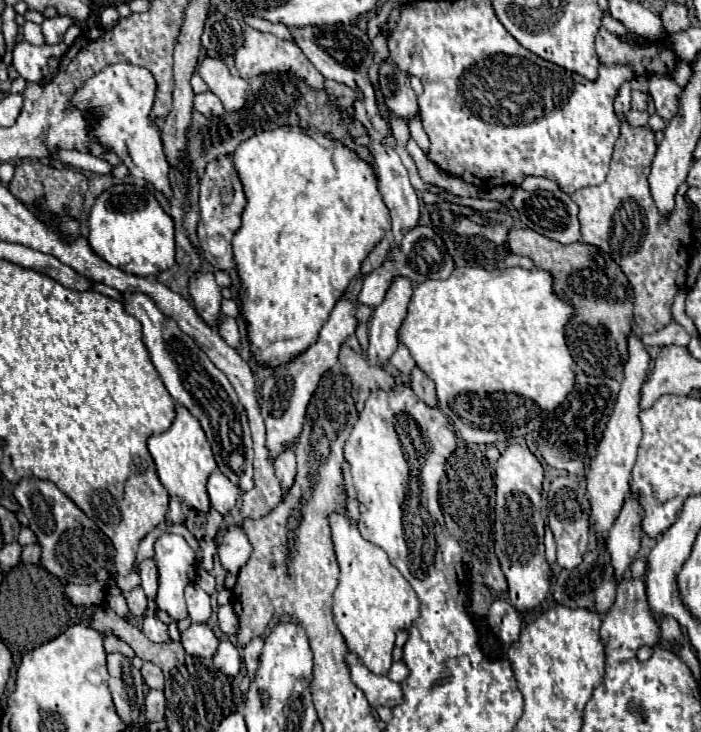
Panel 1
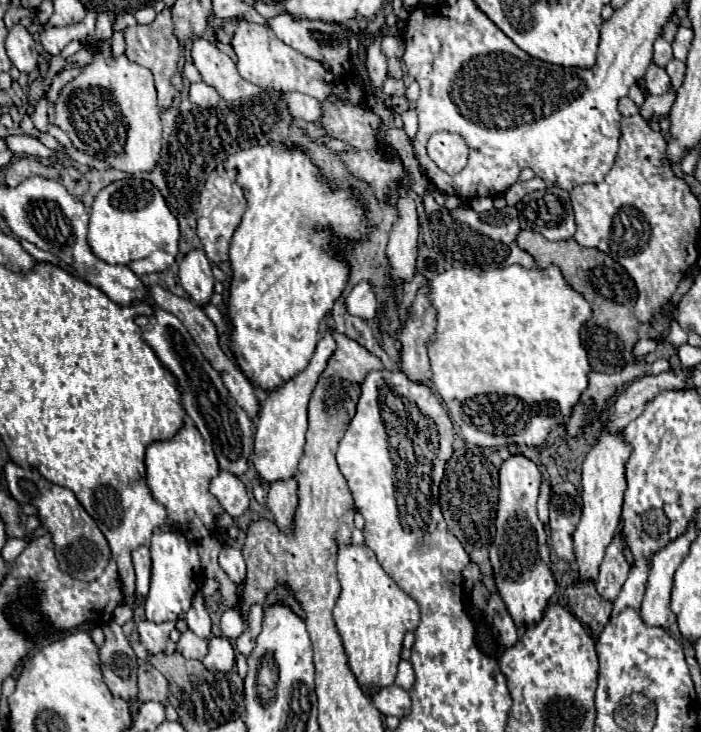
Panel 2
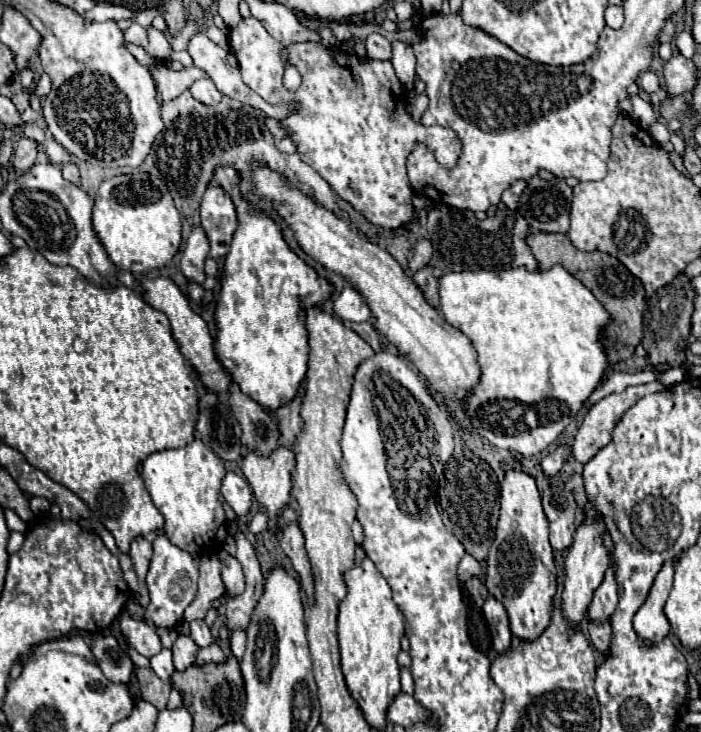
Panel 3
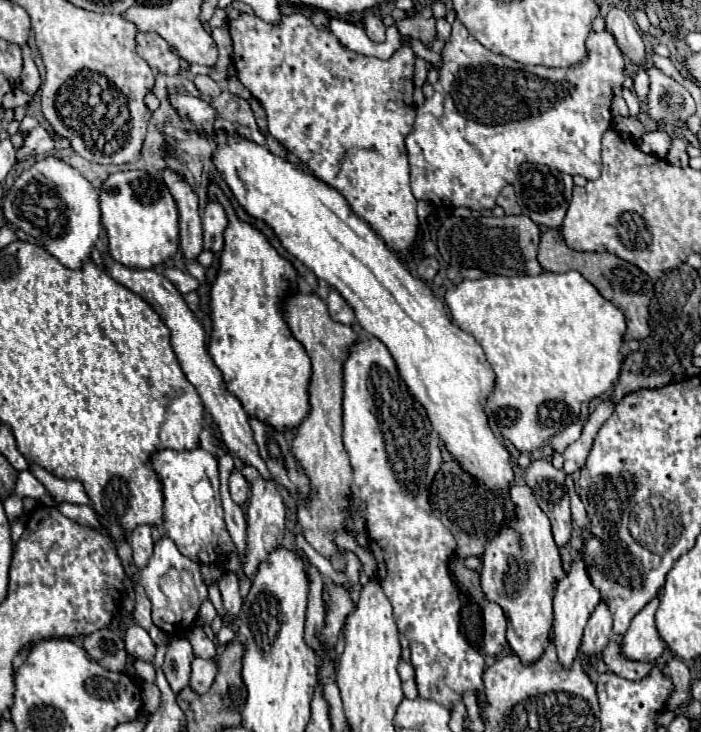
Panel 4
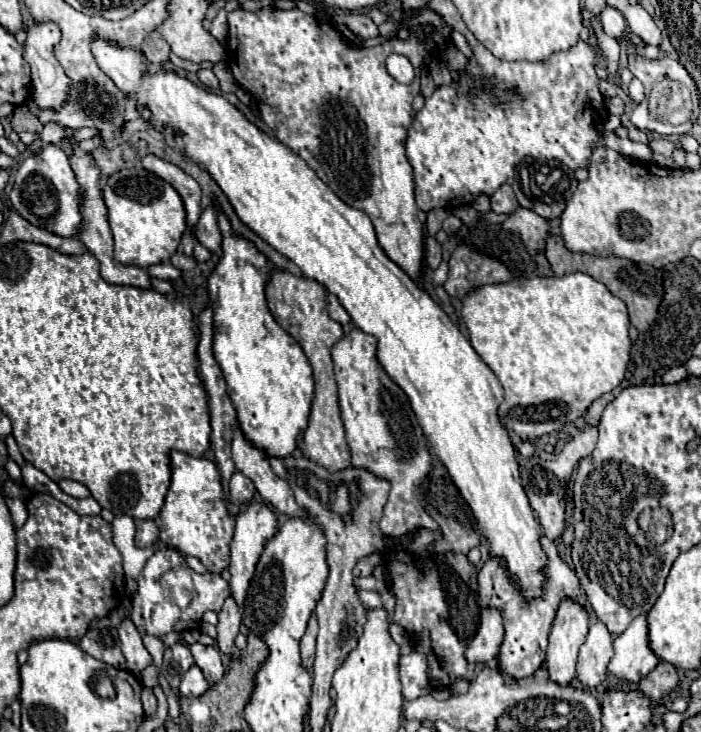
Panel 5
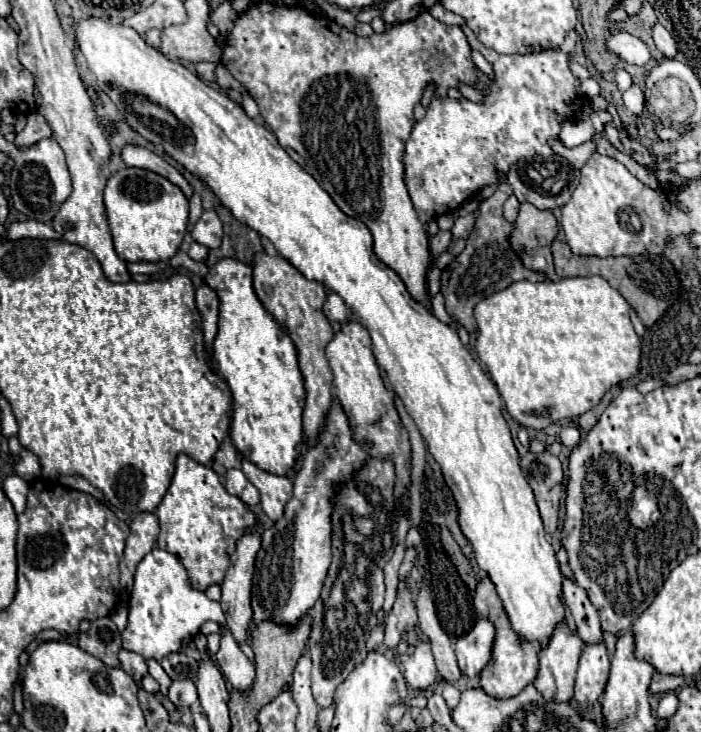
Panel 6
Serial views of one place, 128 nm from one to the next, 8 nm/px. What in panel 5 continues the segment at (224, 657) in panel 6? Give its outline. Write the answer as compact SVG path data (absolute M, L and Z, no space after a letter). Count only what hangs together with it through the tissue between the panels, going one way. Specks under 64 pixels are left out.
M228 596L224 600L224 606L222 610L218 612L218 648L222 652L226 652L228 656L238 656L240 650L234 648L234 638L238 634L238 628L240 628L240 622L242 622L242 614L240 614L240 608L238 604L234 602L232 596Z

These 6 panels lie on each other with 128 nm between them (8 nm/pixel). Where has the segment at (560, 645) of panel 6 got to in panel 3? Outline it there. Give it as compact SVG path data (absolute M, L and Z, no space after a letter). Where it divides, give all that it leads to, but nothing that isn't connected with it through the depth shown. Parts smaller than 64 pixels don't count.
M588 500L584 506L584 520L576 528L574 544L568 550L566 564L564 564L566 580L564 580L564 592L562 592L562 612L572 626L576 626L584 618L588 604L592 602L592 592L600 586L600 580L604 578L604 568L608 568L608 564L610 564L610 552L604 546L604 536L606 536L604 518L594 508L594 504Z

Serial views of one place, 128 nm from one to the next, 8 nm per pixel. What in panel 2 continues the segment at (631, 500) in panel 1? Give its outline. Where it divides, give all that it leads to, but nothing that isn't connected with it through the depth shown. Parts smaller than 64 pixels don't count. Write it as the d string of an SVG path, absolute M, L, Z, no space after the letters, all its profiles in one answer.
M618 532L610 542L610 546L606 548L606 556L600 564L598 588L600 588L600 594L608 600L614 600L620 594L620 588L626 582L630 572L630 564L624 558L624 548L626 548L624 536L622 532Z

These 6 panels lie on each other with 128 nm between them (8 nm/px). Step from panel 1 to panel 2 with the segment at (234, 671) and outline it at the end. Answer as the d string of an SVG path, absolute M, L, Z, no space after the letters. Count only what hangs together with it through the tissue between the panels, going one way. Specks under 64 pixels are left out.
M212 636L208 646L208 656L202 660L210 672L230 672L236 664L236 654L226 636Z

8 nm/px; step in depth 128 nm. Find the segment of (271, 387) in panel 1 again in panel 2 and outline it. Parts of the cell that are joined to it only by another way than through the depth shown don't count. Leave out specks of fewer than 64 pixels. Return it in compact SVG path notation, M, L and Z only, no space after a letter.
M326 328L306 370L302 370L300 374L296 374L282 386L268 390L268 396L260 408L260 414L258 414L256 436L254 436L254 456L252 456L254 470L266 482L276 482L276 480L296 474L296 466L300 462L302 448L304 448L304 434L308 428L308 418L306 418L308 400L310 400L310 394L312 394L320 374L324 372L330 356L334 354L334 350L336 350L336 342L332 338L332 328Z

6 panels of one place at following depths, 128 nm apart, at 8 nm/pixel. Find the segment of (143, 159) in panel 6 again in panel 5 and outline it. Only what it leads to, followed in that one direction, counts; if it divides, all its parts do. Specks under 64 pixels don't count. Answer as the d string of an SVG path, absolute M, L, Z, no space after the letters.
M152 154L142 160L142 166L146 170L154 172L156 176L160 176L164 182L168 182L180 194L180 198L184 202L184 208L186 208L186 226L188 226L188 232L194 232L198 216L202 212L198 182L192 176L188 176L182 168L178 168L178 166L166 162L162 158L156 158Z

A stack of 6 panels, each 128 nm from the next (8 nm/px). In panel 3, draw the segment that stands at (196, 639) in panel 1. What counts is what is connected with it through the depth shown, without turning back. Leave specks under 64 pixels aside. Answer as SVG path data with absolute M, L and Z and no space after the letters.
M178 636L178 640L172 646L174 652L174 668L188 668L188 664L192 664L196 660L198 654L198 644L190 638L190 636Z

